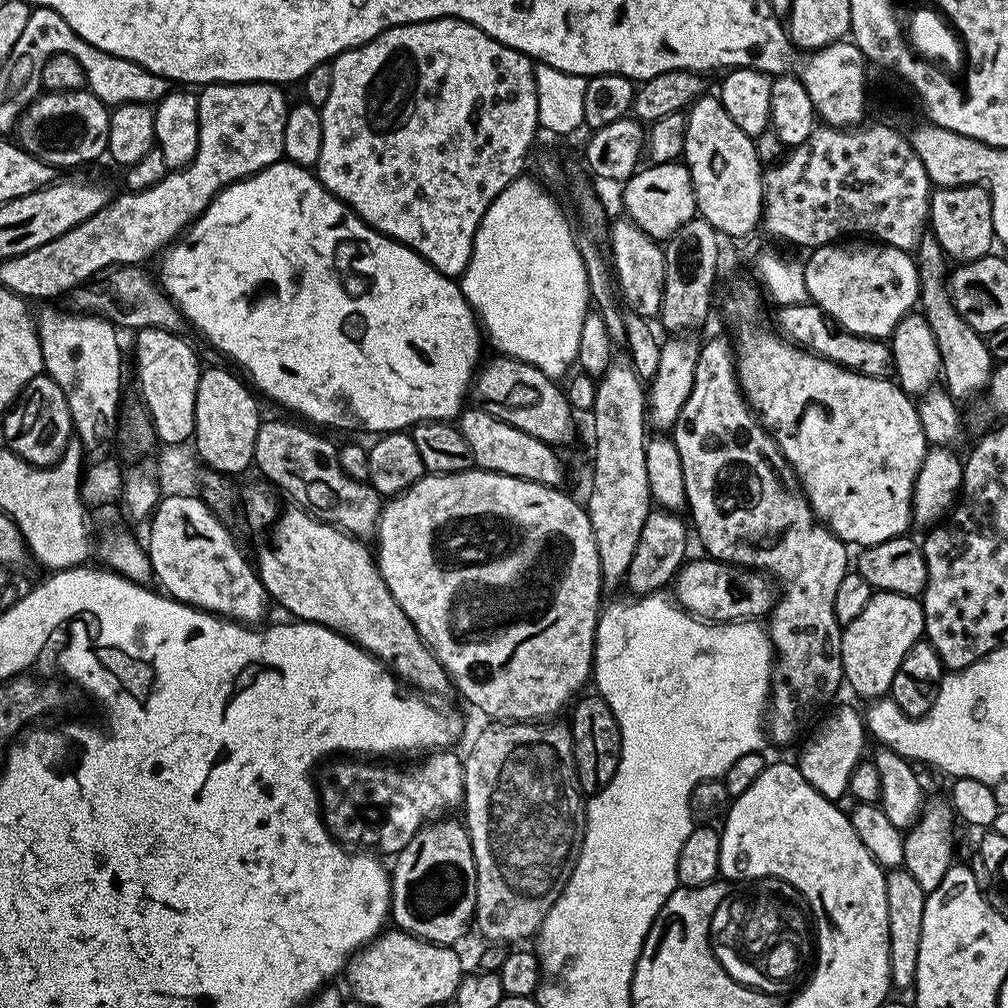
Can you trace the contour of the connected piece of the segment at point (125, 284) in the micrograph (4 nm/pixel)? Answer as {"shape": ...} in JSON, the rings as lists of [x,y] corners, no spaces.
{"shape":[[[122,264],[101,272],[99,276],[79,284],[70,293],[71,307],[89,316],[102,316],[117,329],[160,328],[163,332],[183,333],[186,321],[180,309],[164,293],[155,279],[148,277],[147,267],[139,264]]]}

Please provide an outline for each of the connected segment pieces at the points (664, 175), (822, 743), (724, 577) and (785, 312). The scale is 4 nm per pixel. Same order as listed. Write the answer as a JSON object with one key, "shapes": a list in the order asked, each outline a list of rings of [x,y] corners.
{"shapes":[[[[683,162],[671,164],[649,163],[648,168],[641,167],[629,180],[623,181],[624,208],[627,219],[632,220],[650,238],[658,242],[667,242],[686,222],[697,215],[696,195],[688,165]]],[[[837,703],[829,707],[811,727],[801,743],[800,758],[796,760],[799,772],[810,786],[827,800],[835,801],[848,791],[850,774],[863,759],[864,744],[868,742],[868,732],[863,715],[848,704]]],[[[689,559],[676,573],[676,579],[670,585],[671,591],[676,591],[675,603],[705,622],[735,622],[767,617],[778,599],[778,592],[765,573],[742,568],[739,564],[703,559]]],[[[811,302],[786,305],[779,311],[781,328],[779,331],[792,343],[807,348],[816,356],[826,358],[835,364],[841,364],[844,368],[849,368],[851,372],[857,372],[863,376],[888,378],[893,375],[892,350],[884,340],[875,340],[869,336],[859,336],[853,332],[847,332],[836,321],[824,315],[823,310],[817,304]]]]}

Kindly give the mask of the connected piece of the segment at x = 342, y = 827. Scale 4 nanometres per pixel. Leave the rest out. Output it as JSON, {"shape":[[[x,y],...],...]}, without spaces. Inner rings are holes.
{"shape":[[[435,749],[434,751],[427,753],[421,760],[423,760],[420,764],[416,764],[412,767],[410,767],[407,771],[402,770],[396,766],[388,766],[386,762],[375,762],[372,760],[361,760],[358,758],[342,758],[339,760],[342,760],[336,764],[332,764],[329,766],[328,769],[325,770],[324,773],[319,773],[318,776],[318,791],[320,794],[320,817],[324,820],[324,825],[326,826],[326,830],[329,832],[329,834],[334,837],[337,842],[340,844],[343,844],[345,846],[364,846],[364,843],[367,842],[367,840],[376,840],[376,844],[380,851],[382,852],[389,852],[389,855],[395,856],[397,853],[401,852],[405,846],[406,843],[410,842],[410,838],[414,836],[414,834],[417,832],[417,830],[420,829],[420,827],[423,827],[423,824],[425,823],[425,820],[433,819],[434,817],[437,817],[438,815],[447,813],[444,812],[448,808],[454,808],[456,809],[461,805],[461,802],[463,801],[463,794],[464,794],[464,766],[463,766],[463,759],[461,758],[460,754],[456,754],[456,751],[453,749]],[[362,795],[368,795],[368,796],[374,796],[374,802],[376,805],[380,806],[382,804],[388,806],[388,820],[386,823],[384,823],[381,827],[378,821],[371,820],[370,817],[367,816],[366,813],[364,813],[364,800],[361,797]]]}

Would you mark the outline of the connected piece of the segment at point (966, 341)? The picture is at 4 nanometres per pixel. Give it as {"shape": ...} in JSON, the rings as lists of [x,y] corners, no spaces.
{"shape":[[[925,235],[920,247],[915,249],[914,256],[920,269],[918,308],[926,322],[930,322],[930,330],[934,330],[934,342],[938,342],[943,387],[948,389],[956,401],[965,402],[979,392],[981,395],[992,377],[994,361],[988,349],[988,341],[964,321],[962,314],[958,314],[950,291],[950,268],[947,268],[949,265],[945,254],[935,236]]]}

